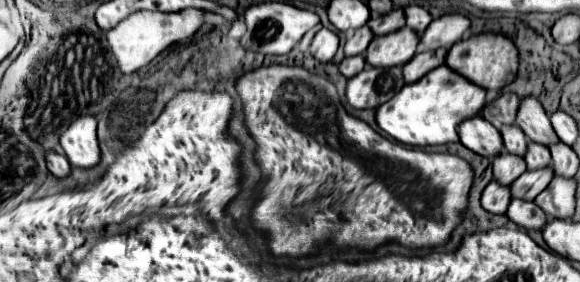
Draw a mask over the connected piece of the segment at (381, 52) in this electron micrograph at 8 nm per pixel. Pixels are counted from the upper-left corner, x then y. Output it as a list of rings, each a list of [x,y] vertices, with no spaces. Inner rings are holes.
[[[400,28],[396,34],[378,36],[370,42],[368,50],[364,52],[366,64],[376,68],[388,68],[388,66],[402,66],[416,54],[418,46],[418,34],[412,30]]]

